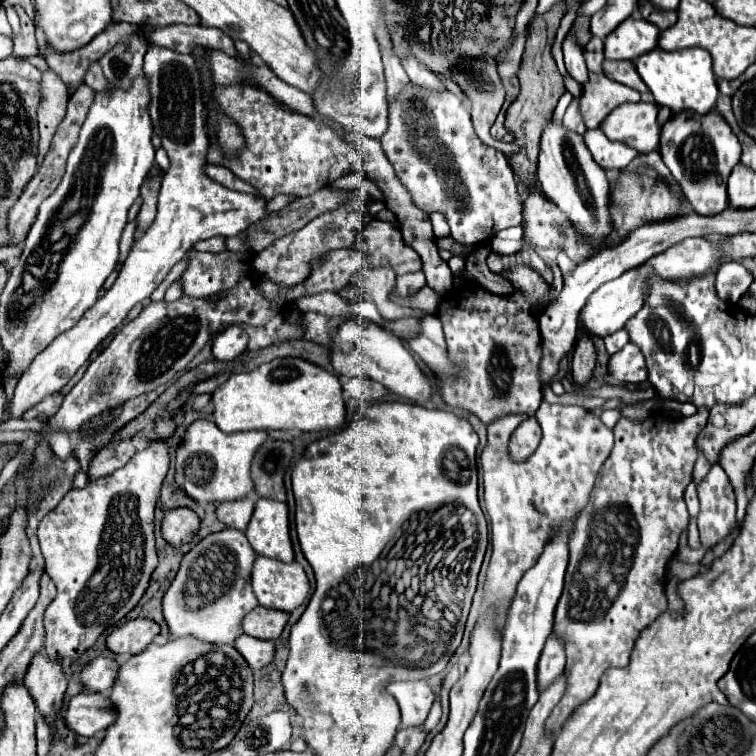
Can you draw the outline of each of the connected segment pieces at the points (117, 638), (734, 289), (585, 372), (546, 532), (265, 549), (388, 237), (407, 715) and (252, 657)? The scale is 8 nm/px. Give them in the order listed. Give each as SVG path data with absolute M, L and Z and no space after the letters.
M137 617L115 627L109 633L105 645L115 655L137 655L153 641L157 633L159 633L159 625L155 621Z
M733 261L725 263L717 273L717 295L723 301L737 303L741 293L745 293L751 283L753 283L753 275L743 265Z
M583 335L571 355L573 383L585 385L593 375L593 367L595 367L595 347L593 347L591 339L587 335Z
M543 401L533 413L543 437L537 451L525 461L515 463L507 455L509 435L527 415L509 415L487 427L487 445L479 455L483 469L483 499L491 521L491 561L487 567L483 605L493 611L497 631L503 633L509 605L515 597L519 579L541 557L545 545L569 523L589 501L597 471L613 449L613 431L583 407L551 405Z
M259 499L255 503L253 517L245 531L255 553L291 563L293 547L289 537L289 515L287 505L275 499Z
M373 219L353 243L353 249L367 253L369 269L385 267L387 263L397 275L421 271L421 259L415 249L403 243L401 233L387 221Z
M397 681L387 685L387 691L401 707L401 727L423 725L435 699L435 693L427 681Z
M241 635L233 647L245 657L245 661L249 663L249 667L253 671L263 669L265 665L269 665L273 661L275 655L275 645L273 641L261 641L261 639L253 639L249 635Z

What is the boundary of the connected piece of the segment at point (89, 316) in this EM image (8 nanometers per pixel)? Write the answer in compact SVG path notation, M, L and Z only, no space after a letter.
M157 47L157 55L145 55L145 73L151 81L151 119L153 131L161 139L163 149L171 159L171 169L165 173L161 191L157 217L151 227L133 243L131 253L115 279L113 287L101 297L77 323L77 327L61 333L41 355L33 361L33 367L19 379L15 387L15 397L11 401L11 417L19 419L27 409L35 407L41 399L51 393L61 391L79 367L89 359L95 347L123 323L127 313L147 299L159 283L167 277L171 267L185 257L185 253L201 239L209 239L215 235L231 237L239 235L251 223L265 217L265 199L229 191L227 187L211 181L203 173L205 149L209 147L207 131L205 131L205 103L201 91L201 75L195 63L195 57L181 55L171 49Z

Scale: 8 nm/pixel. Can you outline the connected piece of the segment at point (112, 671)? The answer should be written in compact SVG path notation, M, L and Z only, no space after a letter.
M95 657L87 665L83 665L79 681L89 693L107 693L113 685L113 677L117 677L117 661L107 657Z

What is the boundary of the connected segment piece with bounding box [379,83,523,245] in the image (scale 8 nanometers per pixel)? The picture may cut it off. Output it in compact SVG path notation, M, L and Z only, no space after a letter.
M413 83L405 85L389 103L389 127L381 135L379 143L395 169L395 177L409 191L413 205L429 215L441 213L451 227L451 237L457 243L487 245L497 231L521 225L521 195L507 157L477 139L469 109L453 91L445 89L435 93L415 87Z

